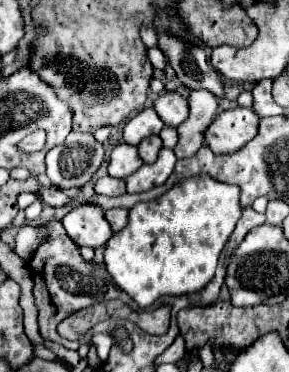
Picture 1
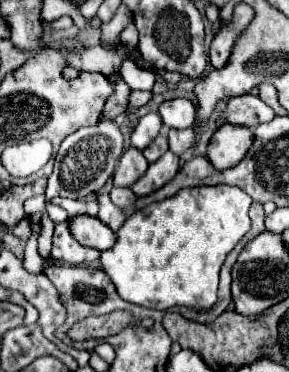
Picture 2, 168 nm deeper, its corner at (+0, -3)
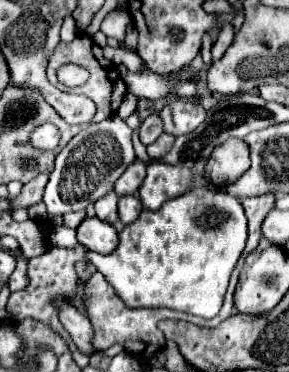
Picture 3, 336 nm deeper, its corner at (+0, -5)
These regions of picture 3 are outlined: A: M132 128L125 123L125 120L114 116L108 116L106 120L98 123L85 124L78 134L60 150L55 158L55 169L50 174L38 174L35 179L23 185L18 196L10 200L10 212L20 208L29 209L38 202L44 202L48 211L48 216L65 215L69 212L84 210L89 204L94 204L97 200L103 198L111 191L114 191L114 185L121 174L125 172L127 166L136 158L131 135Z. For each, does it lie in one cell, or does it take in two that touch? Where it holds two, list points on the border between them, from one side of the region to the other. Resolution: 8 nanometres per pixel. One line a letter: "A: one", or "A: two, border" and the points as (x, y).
A: two, border (49, 174), (43, 188), (42, 200)

